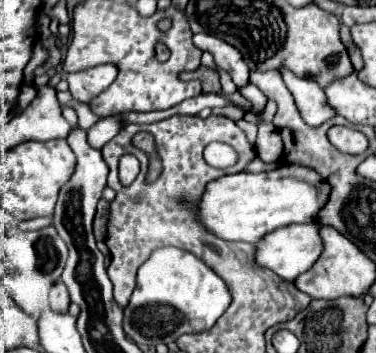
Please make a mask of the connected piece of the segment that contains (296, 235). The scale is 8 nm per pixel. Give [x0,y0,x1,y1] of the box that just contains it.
[256,222,322,280]

